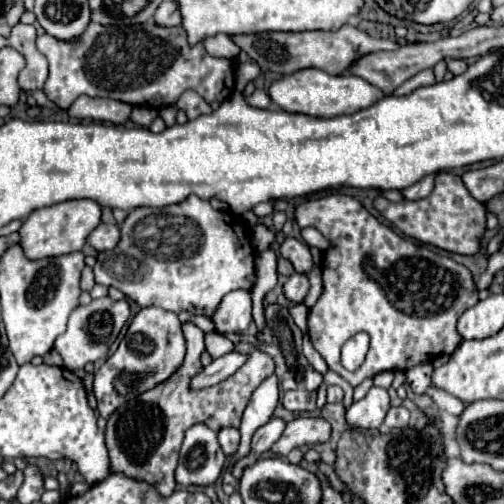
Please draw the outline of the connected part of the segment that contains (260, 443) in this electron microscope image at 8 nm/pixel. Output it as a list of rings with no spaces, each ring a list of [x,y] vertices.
[[[272,418],[270,422],[266,422],[264,426],[260,426],[260,428],[256,430],[256,434],[254,434],[254,438],[252,438],[252,452],[250,452],[250,456],[246,456],[244,460],[240,460],[238,466],[234,468],[234,476],[236,476],[236,478],[240,478],[242,470],[244,470],[246,466],[254,464],[264,450],[270,450],[270,448],[272,448],[272,444],[274,444],[274,442],[280,438],[280,434],[284,432],[284,426],[286,426],[286,422],[284,422],[282,418]]]

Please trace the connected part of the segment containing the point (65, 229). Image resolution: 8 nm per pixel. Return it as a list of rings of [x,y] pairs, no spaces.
[[[68,200],[54,206],[44,206],[34,210],[30,216],[26,216],[24,224],[20,226],[20,246],[26,258],[40,260],[40,258],[52,258],[62,256],[70,252],[82,250],[88,234],[100,224],[100,206],[94,200]]]

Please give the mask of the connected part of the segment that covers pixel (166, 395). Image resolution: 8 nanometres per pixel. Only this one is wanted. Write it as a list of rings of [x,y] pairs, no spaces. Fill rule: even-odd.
[[[182,324],[182,332],[184,338],[188,342],[188,352],[186,352],[186,360],[182,364],[182,368],[164,384],[140,394],[136,400],[126,402],[124,406],[120,406],[106,424],[106,448],[108,448],[108,456],[110,456],[110,474],[122,474],[126,478],[134,478],[146,484],[152,484],[158,494],[162,494],[164,498],[170,496],[174,492],[174,468],[178,464],[178,452],[182,446],[182,438],[184,432],[194,426],[194,424],[206,424],[212,430],[220,430],[224,426],[240,426],[242,420],[242,412],[246,408],[246,404],[250,402],[254,390],[262,384],[262,380],[266,380],[272,372],[274,372],[274,360],[262,350],[258,348],[258,344],[252,342],[238,342],[236,350],[248,354],[248,360],[242,368],[238,368],[230,378],[226,378],[224,382],[212,386],[212,388],[204,388],[204,390],[192,390],[190,378],[194,374],[200,372],[200,352],[204,352],[204,332],[200,328],[196,328],[194,324]]]

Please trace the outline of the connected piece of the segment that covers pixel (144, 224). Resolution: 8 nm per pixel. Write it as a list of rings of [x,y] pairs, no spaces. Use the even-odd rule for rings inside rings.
[[[190,196],[180,204],[164,206],[162,210],[138,208],[128,214],[120,226],[120,242],[114,250],[98,252],[94,264],[96,284],[114,286],[126,294],[126,298],[144,306],[158,306],[170,312],[194,312],[210,316],[218,308],[218,302],[232,290],[250,290],[256,282],[254,258],[256,252],[250,246],[248,226],[244,220],[232,212],[218,212],[210,206],[208,200]]]

